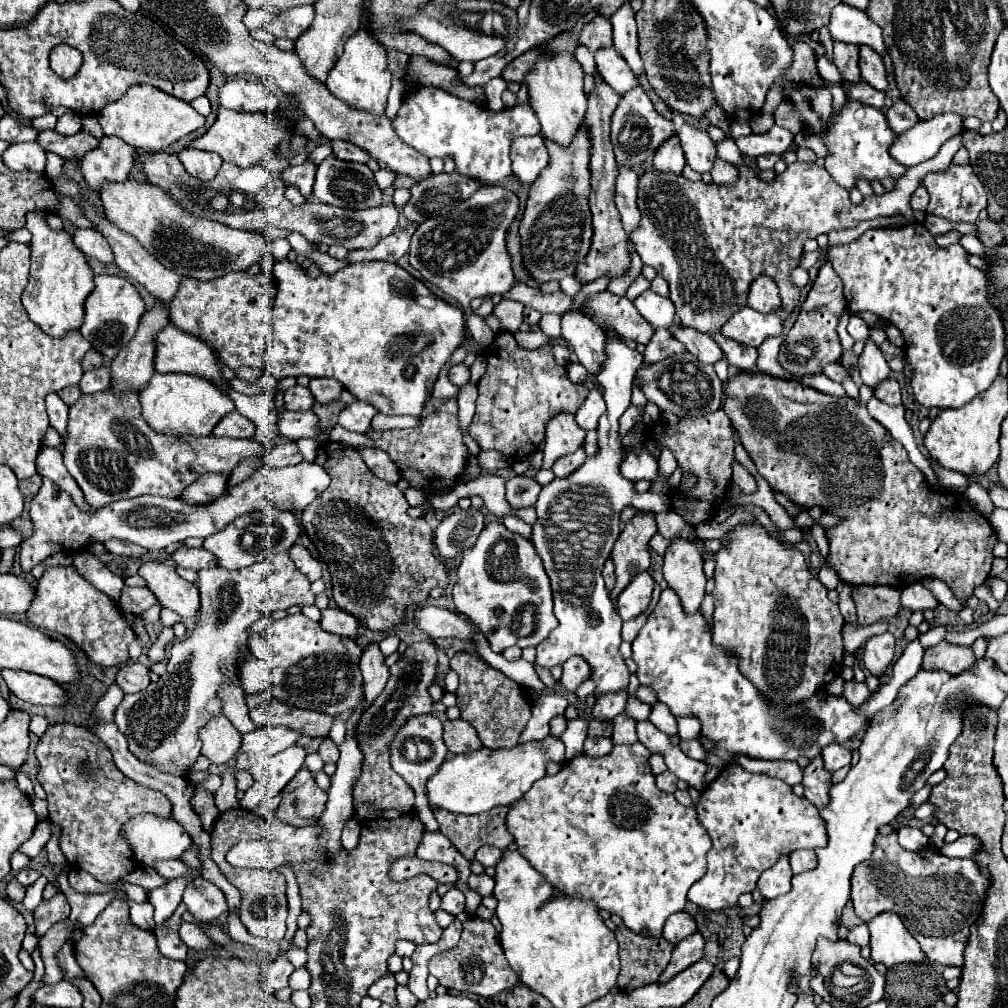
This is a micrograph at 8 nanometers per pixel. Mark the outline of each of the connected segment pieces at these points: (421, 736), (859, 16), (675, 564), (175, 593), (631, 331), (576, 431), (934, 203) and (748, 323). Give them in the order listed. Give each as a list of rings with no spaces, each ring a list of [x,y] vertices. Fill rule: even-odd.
[[[417,715],[417,717],[407,719],[401,725],[401,729],[395,733],[393,741],[389,743],[391,769],[395,773],[399,773],[413,787],[413,791],[415,791],[415,811],[417,811],[419,819],[423,821],[423,825],[431,827],[431,829],[439,829],[439,825],[437,825],[437,819],[433,817],[433,811],[423,801],[423,781],[427,777],[431,777],[431,773],[435,773],[435,769],[439,769],[445,755],[447,755],[447,747],[443,745],[443,723],[433,715]]]
[[[839,3],[831,11],[829,33],[833,41],[843,41],[843,43],[859,41],[863,45],[869,45],[881,57],[887,51],[879,25],[875,25],[861,9],[849,7],[845,3]]]
[[[679,537],[673,539],[665,553],[663,577],[667,587],[677,593],[683,611],[687,615],[697,613],[705,597],[707,579],[703,575],[703,559],[699,549],[691,541]]]
[[[153,561],[153,563],[143,563],[137,573],[147,581],[147,587],[153,591],[153,595],[157,597],[161,607],[173,609],[181,617],[195,617],[195,613],[199,609],[199,589],[197,589],[195,583],[189,583],[189,581],[181,579],[175,573],[175,567],[169,567],[165,563],[155,563]]]
[[[601,291],[589,295],[585,303],[595,311],[595,319],[599,325],[613,327],[623,339],[633,339],[643,345],[651,341],[655,329],[647,325],[647,321],[635,309],[633,301],[629,301],[627,297]]]
[[[557,413],[545,425],[545,449],[541,469],[551,469],[557,457],[573,453],[581,447],[585,431],[575,423],[573,413]]]
[[[951,163],[945,171],[939,173],[927,173],[921,179],[921,185],[929,193],[929,205],[927,213],[937,215],[949,221],[965,221],[965,223],[977,223],[979,211],[987,207],[987,195],[979,181],[979,177],[973,173],[971,165],[955,165]]]
[[[745,307],[721,327],[721,335],[749,347],[759,347],[769,337],[783,337],[783,321],[773,313],[761,315]]]

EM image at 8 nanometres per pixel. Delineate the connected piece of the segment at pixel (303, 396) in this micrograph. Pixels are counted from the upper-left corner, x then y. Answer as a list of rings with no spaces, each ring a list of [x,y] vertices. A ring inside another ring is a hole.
[[[295,385],[295,387],[285,391],[285,407],[289,411],[307,411],[307,409],[311,409],[313,403],[315,401],[313,401],[311,391],[307,387]]]

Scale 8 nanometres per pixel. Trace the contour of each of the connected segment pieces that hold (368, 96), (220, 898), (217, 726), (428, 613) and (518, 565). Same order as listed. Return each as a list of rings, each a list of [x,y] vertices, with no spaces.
[[[359,29],[353,37],[347,39],[343,55],[333,65],[327,77],[327,89],[345,101],[347,105],[355,105],[355,109],[363,109],[371,115],[383,115],[387,107],[387,95],[391,89],[391,73],[387,69],[387,51],[379,41],[373,37],[373,33]]]
[[[197,877],[187,885],[183,901],[187,903],[187,911],[201,921],[215,921],[219,915],[227,913],[223,891],[203,877]]]
[[[225,715],[215,717],[215,721],[209,721],[199,731],[199,737],[203,741],[201,753],[215,765],[229,763],[241,745],[241,733],[231,725]]]
[[[421,607],[415,611],[415,621],[423,633],[431,639],[437,637],[455,637],[463,641],[473,641],[477,629],[457,613],[439,607]]]
[[[499,521],[487,523],[477,543],[463,551],[463,561],[457,569],[457,583],[453,589],[453,603],[459,613],[467,615],[479,627],[495,653],[501,653],[511,645],[521,649],[529,645],[537,647],[557,625],[551,585],[541,557],[535,553],[531,541],[509,531]]]

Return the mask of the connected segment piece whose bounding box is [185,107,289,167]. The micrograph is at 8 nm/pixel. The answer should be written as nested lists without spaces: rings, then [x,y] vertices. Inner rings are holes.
[[[221,107],[215,123],[199,139],[191,141],[185,147],[211,151],[211,153],[217,153],[227,163],[233,163],[237,167],[249,167],[249,165],[261,161],[265,157],[265,153],[271,153],[275,147],[279,147],[287,137],[289,137],[289,131],[285,129],[283,121],[273,123],[263,113],[235,113],[235,111]]]

